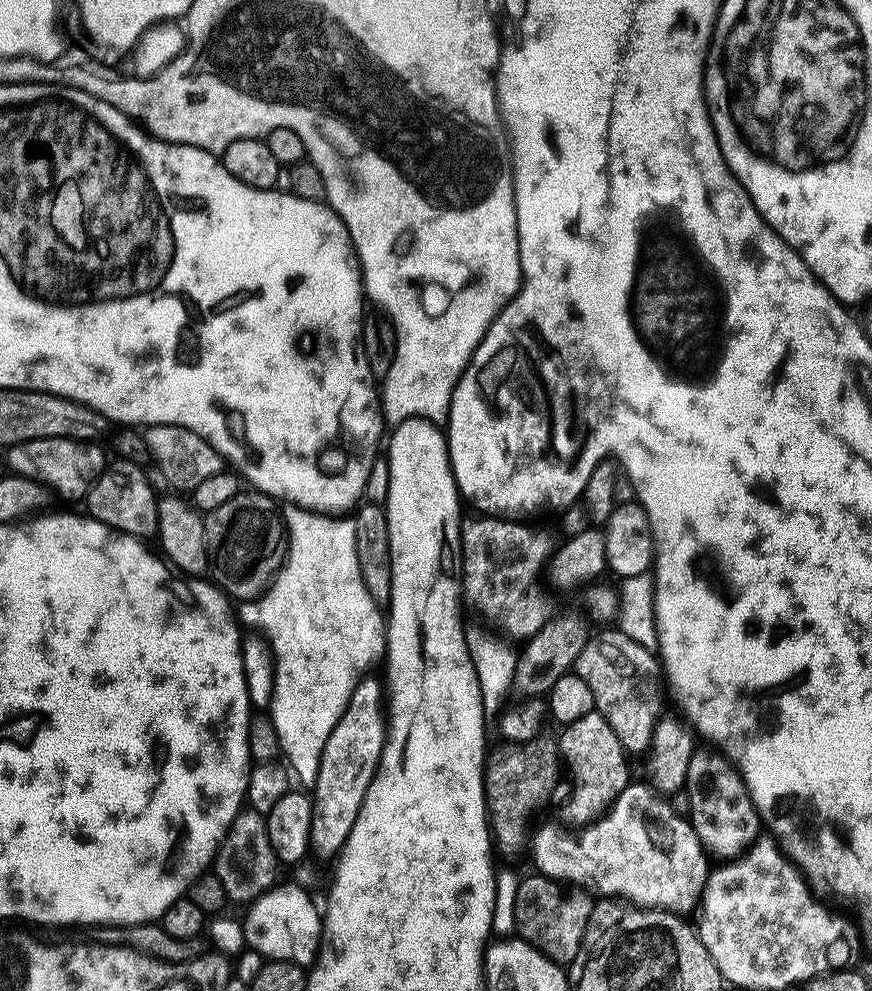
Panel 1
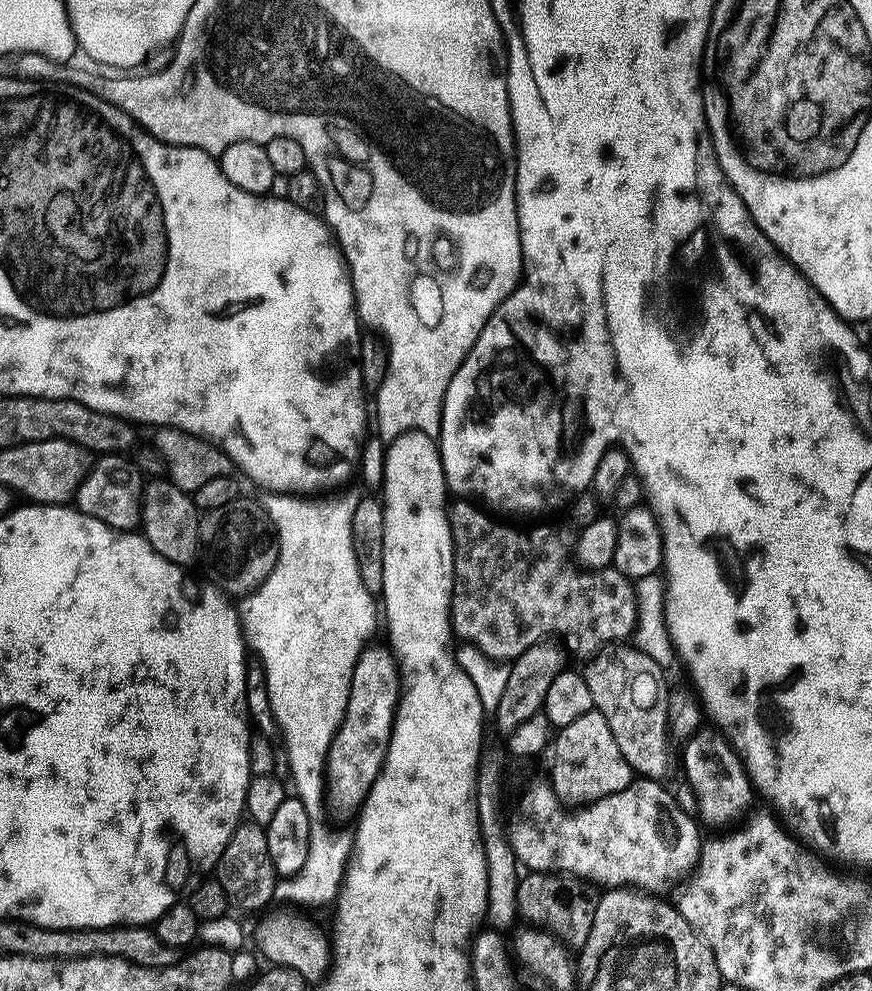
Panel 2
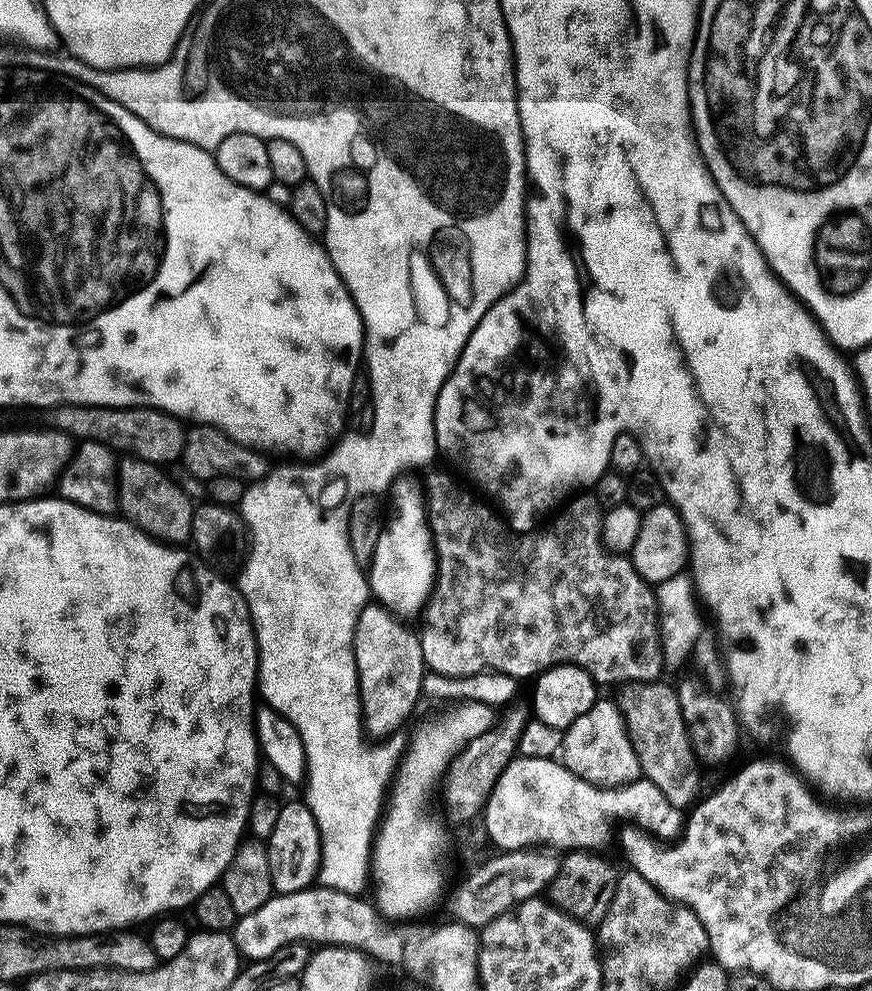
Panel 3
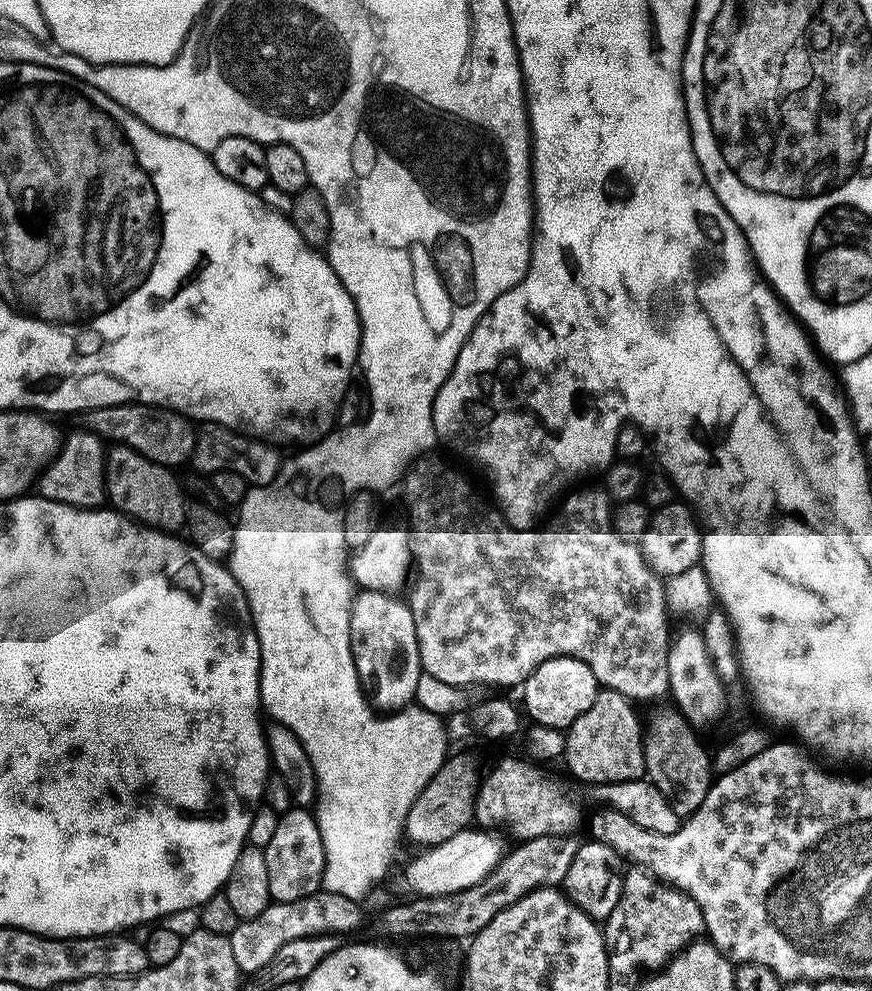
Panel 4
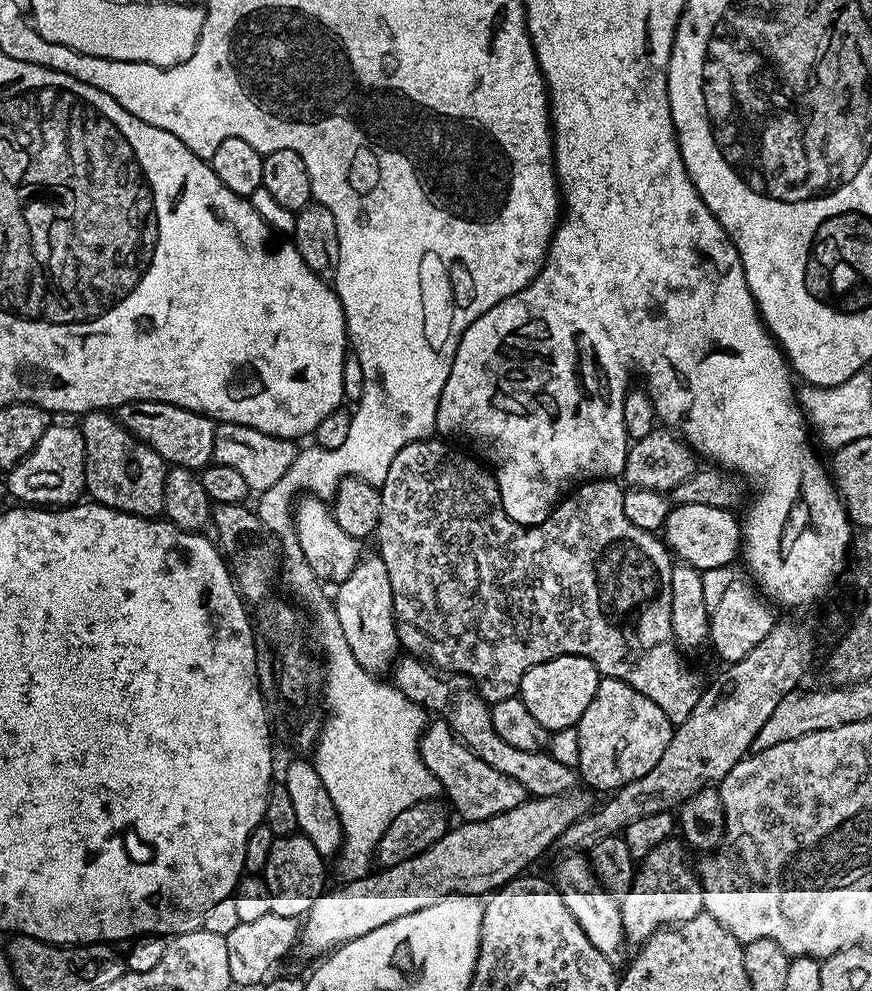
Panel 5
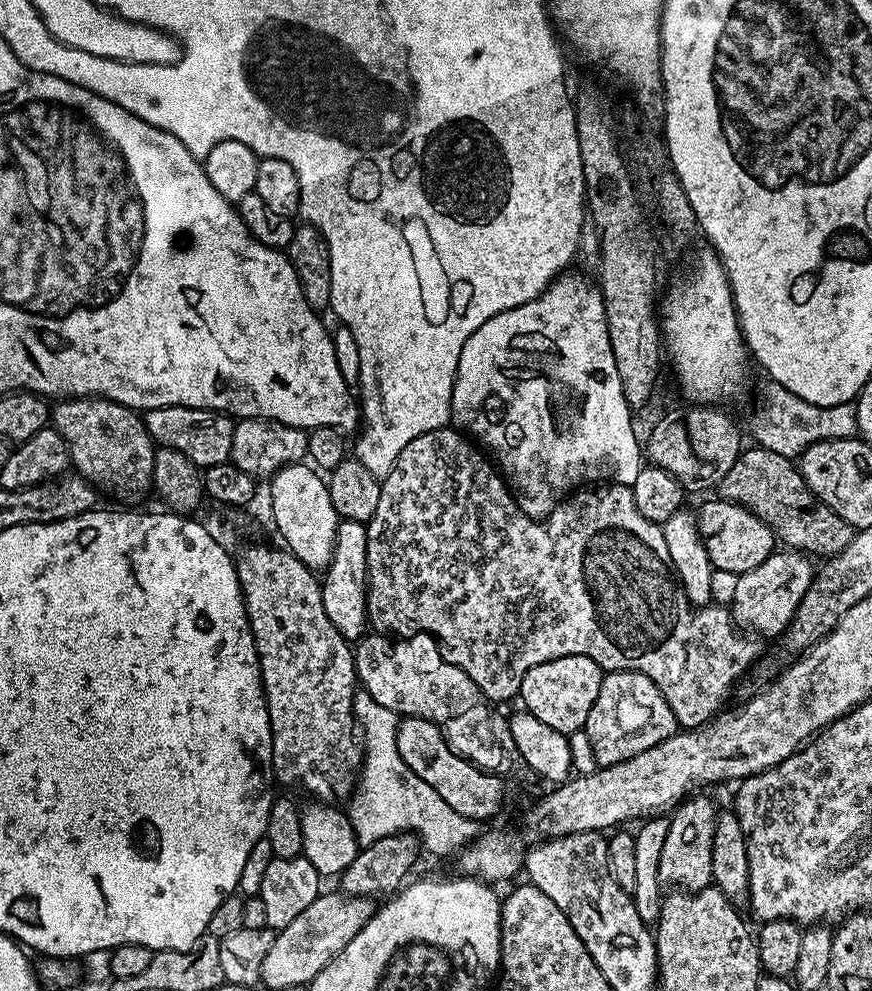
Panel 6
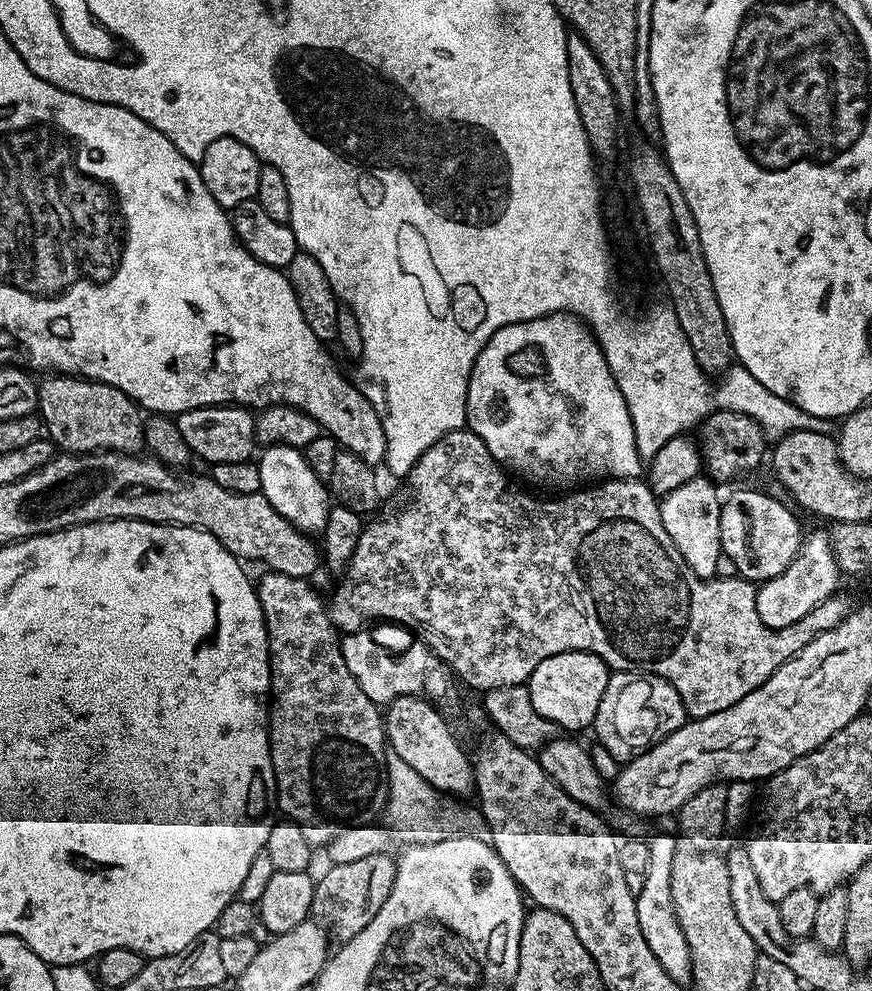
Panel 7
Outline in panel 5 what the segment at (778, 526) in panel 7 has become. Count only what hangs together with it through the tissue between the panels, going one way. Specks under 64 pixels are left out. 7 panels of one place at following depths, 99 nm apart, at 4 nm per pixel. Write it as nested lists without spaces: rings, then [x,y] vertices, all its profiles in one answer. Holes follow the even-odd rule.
[[[677,504],[671,509],[662,529],[662,539],[677,561],[699,568],[708,574],[711,568],[724,568],[732,559],[737,559],[742,548],[742,524],[735,520],[726,508]]]

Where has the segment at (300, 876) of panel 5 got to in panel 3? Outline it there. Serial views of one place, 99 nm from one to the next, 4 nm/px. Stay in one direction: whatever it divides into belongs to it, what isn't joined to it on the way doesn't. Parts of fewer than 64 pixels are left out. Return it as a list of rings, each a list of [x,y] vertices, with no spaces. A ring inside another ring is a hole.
[[[303,799],[284,800],[278,810],[278,822],[268,835],[270,882],[273,893],[285,896],[313,887],[320,871],[320,831],[314,814]]]

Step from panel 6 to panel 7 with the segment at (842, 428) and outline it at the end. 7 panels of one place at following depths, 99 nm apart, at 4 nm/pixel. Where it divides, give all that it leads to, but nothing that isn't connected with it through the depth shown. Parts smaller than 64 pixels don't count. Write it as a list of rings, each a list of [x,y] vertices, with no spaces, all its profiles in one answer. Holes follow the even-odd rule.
[[[733,366],[723,372],[719,380],[720,382],[716,385],[709,384],[709,382],[703,385],[704,399],[710,402],[712,409],[737,412],[754,418],[762,426],[764,435],[768,437],[769,441],[775,442],[786,434],[798,430],[829,431],[829,421],[819,420],[814,414],[806,414],[798,406],[786,402],[786,398],[778,398],[778,394],[766,390],[766,386],[762,386],[762,382],[758,382],[758,378],[754,378],[754,374],[750,374],[750,370]]]

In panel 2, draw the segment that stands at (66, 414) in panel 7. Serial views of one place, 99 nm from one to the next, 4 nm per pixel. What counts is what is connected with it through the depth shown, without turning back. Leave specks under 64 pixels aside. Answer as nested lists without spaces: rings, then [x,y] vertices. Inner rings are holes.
[[[161,478],[143,485],[140,502],[140,523],[142,535],[149,546],[158,554],[162,554],[170,562],[181,566],[188,563],[197,555],[201,555],[200,521],[201,513],[196,507],[196,501],[189,493],[174,486],[171,480]]]

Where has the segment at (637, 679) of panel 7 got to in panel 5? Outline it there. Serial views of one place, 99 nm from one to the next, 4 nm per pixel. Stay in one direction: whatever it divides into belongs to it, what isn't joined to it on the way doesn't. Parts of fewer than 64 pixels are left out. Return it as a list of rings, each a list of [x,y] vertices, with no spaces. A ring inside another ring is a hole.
[[[601,679],[586,714],[576,723],[578,736],[578,776],[592,788],[601,788],[611,793],[626,786],[642,774],[650,774],[658,766],[658,758],[666,754],[674,725],[668,721],[666,714],[646,694],[638,694],[624,680]]]

